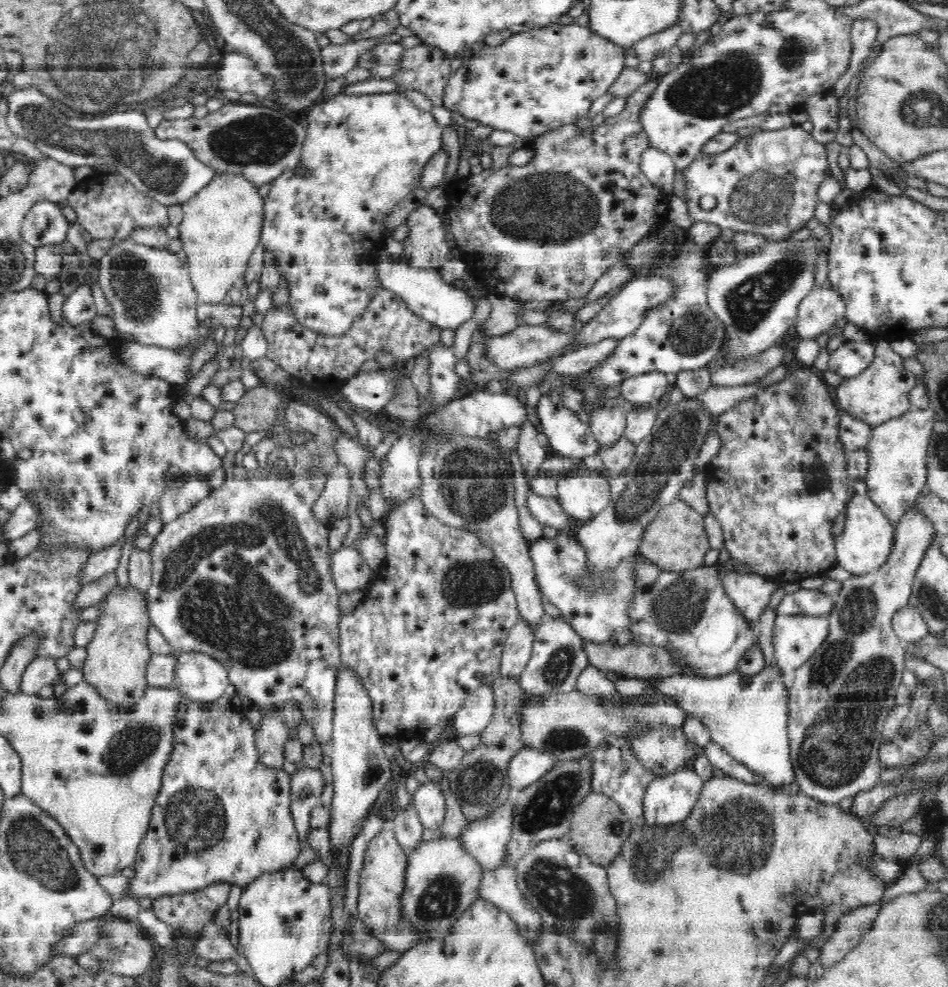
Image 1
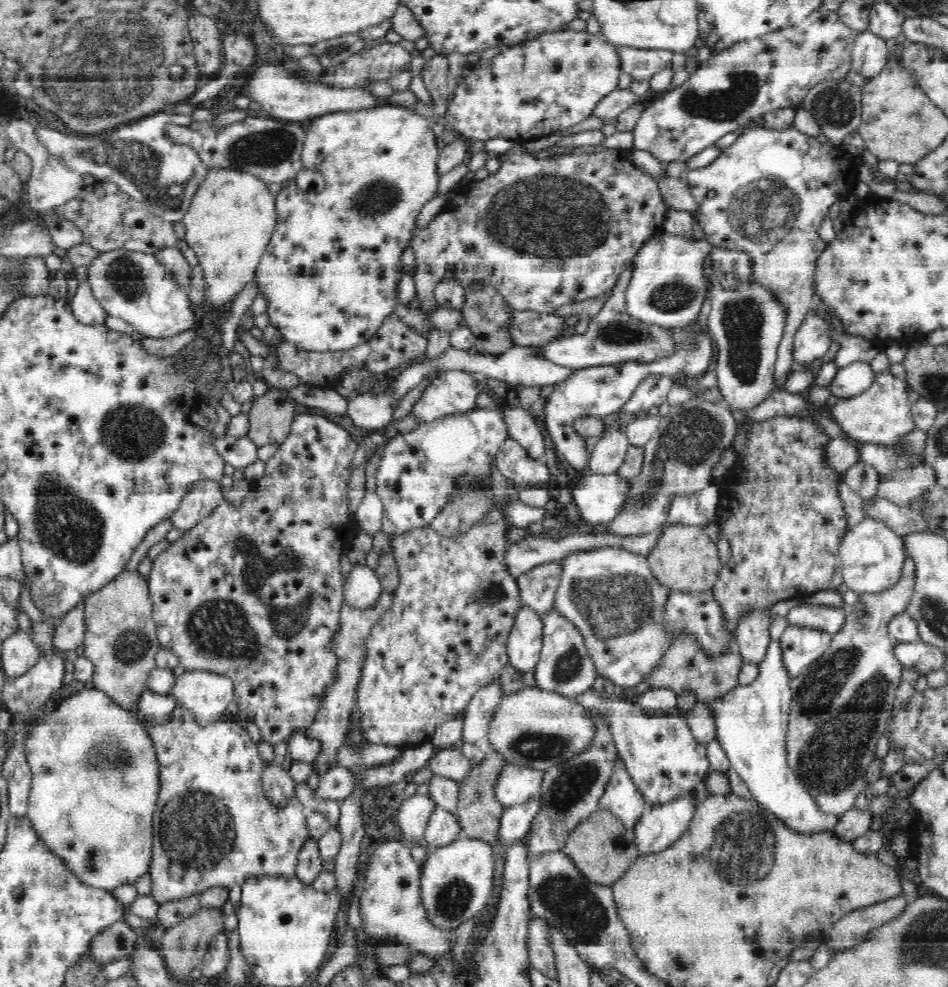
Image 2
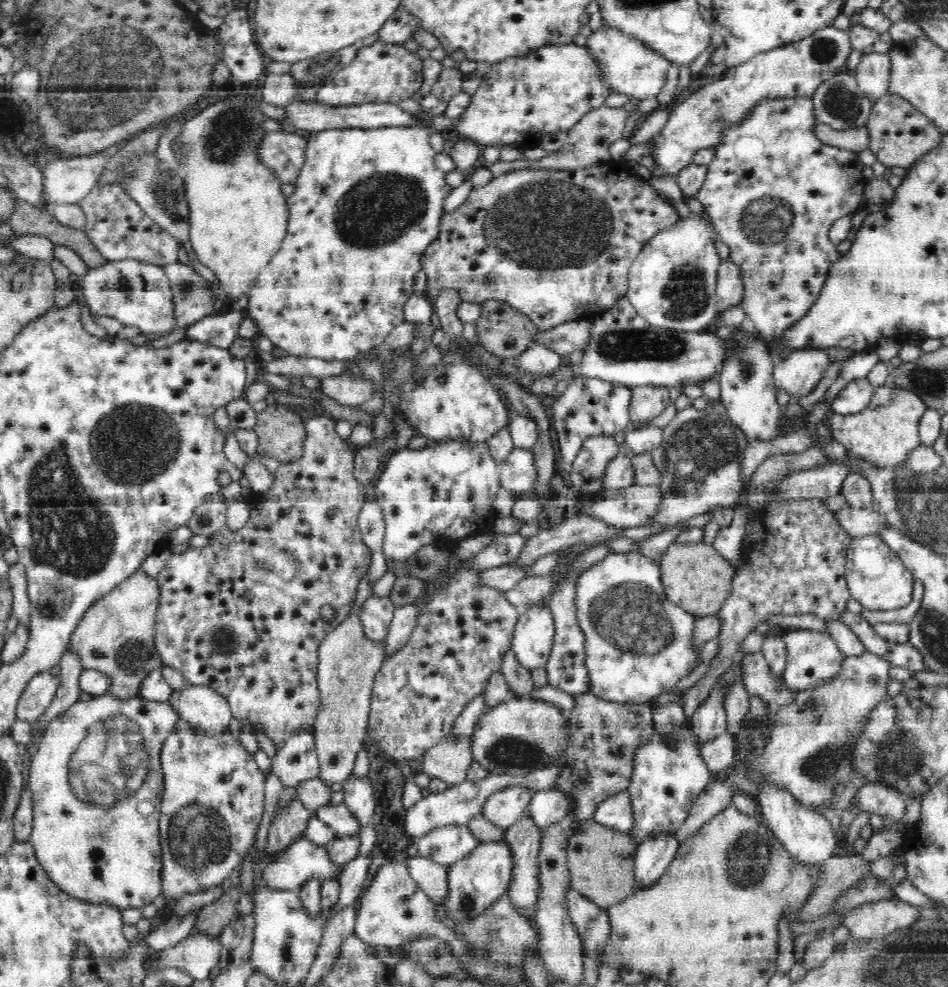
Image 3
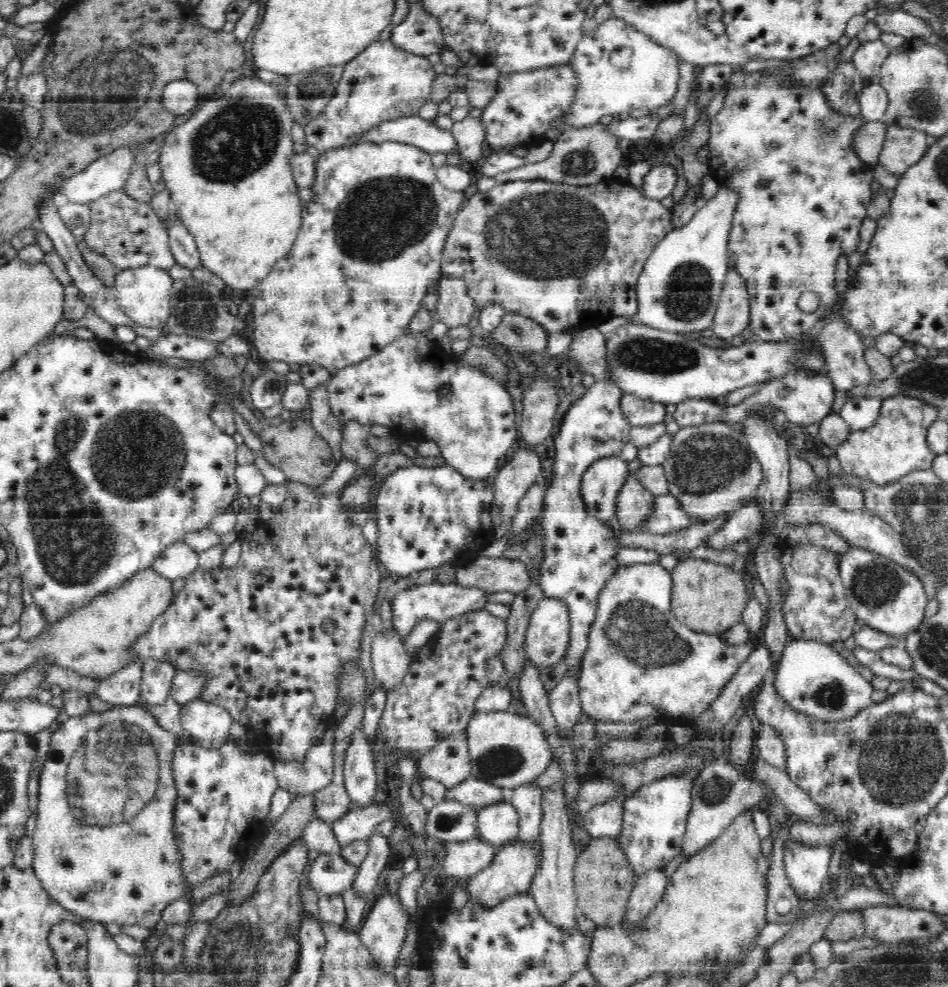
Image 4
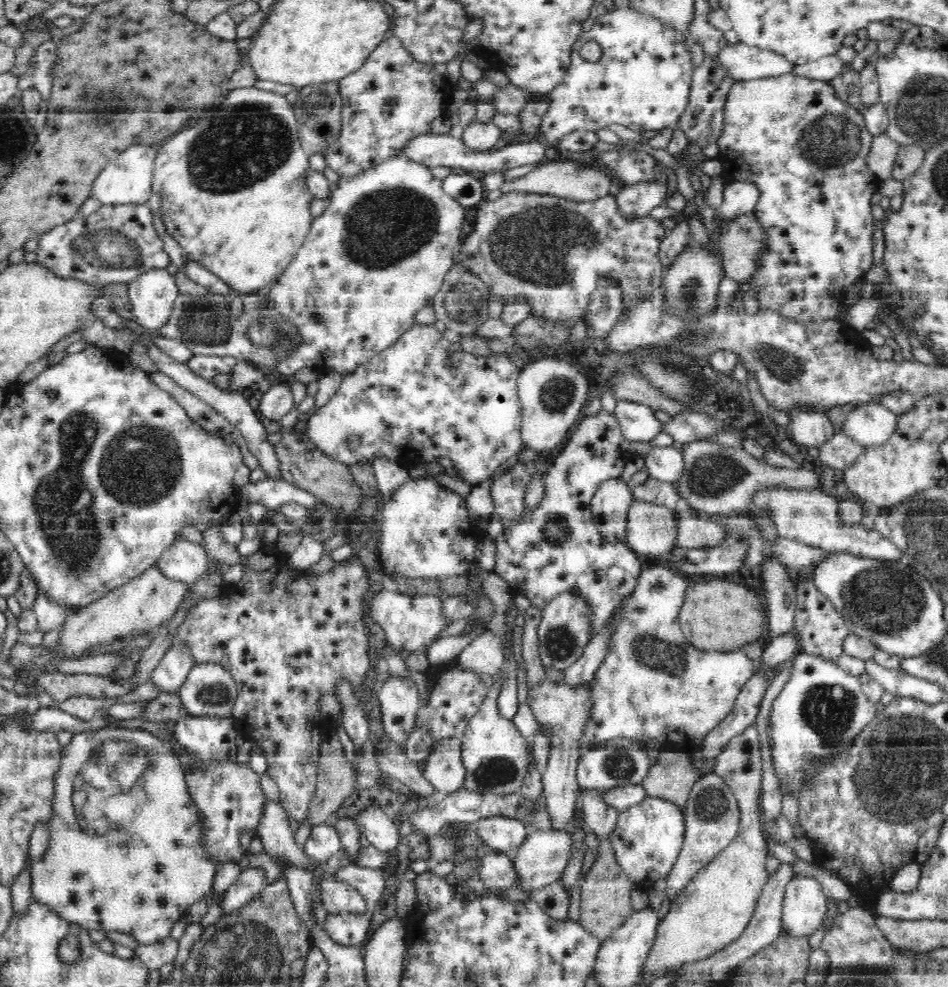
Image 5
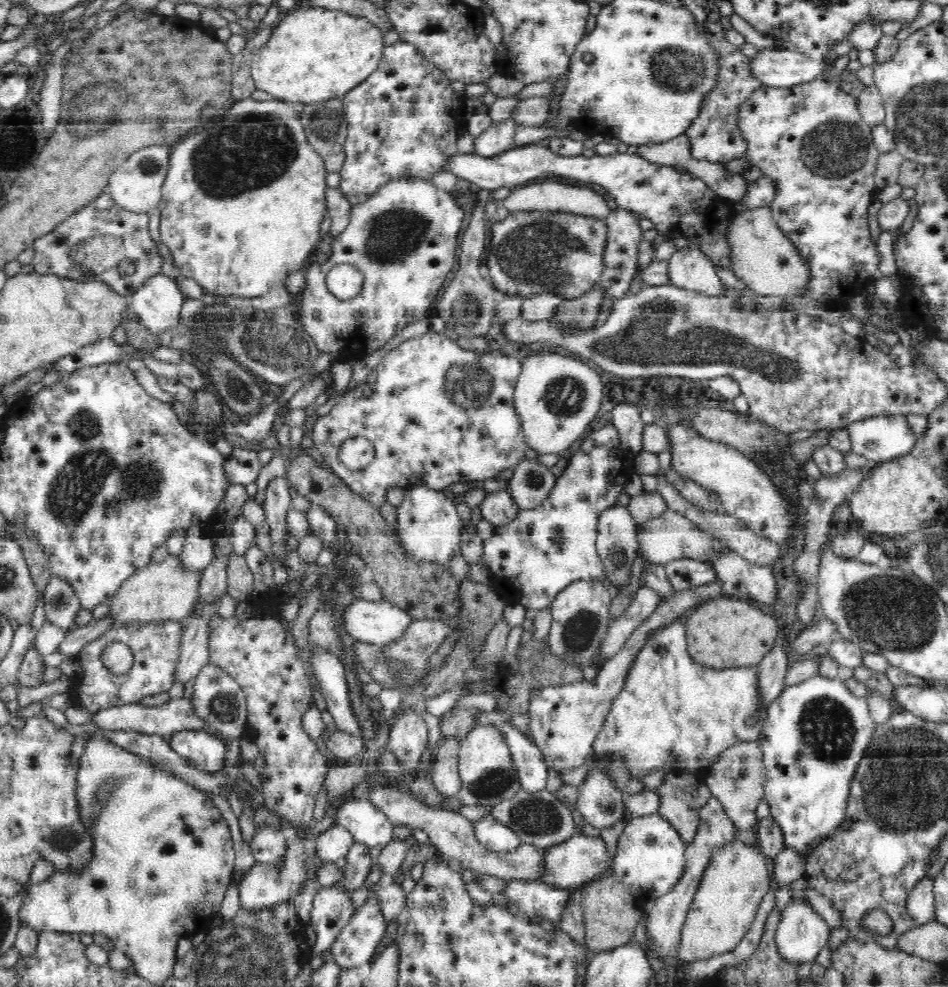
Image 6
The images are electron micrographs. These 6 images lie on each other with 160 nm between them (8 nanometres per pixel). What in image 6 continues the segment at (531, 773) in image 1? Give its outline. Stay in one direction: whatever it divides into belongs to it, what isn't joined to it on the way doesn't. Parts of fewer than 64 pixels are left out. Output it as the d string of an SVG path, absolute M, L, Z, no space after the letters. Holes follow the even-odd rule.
M491 816L476 821L473 825L478 843L482 843L488 852L514 852L521 845L520 837L514 830Z

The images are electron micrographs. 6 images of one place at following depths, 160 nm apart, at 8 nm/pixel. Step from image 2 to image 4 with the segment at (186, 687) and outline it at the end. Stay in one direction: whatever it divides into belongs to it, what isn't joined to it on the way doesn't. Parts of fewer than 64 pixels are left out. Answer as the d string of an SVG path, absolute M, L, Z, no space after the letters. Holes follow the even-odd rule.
M196 699L181 706L182 727L203 748L220 748L231 741L230 713L217 704Z

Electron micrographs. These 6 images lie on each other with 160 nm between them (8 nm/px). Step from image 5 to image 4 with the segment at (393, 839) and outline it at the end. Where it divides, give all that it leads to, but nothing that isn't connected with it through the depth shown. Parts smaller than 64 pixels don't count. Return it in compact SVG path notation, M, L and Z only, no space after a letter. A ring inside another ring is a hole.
M375 831L368 842L368 856L357 867L358 875L351 884L351 888L362 895L368 894L376 886L390 864L389 838Z

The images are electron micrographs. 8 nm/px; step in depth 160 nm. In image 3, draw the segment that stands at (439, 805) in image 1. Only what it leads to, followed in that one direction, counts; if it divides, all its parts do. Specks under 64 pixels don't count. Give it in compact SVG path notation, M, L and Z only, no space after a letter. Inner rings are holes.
M446 825L435 828L416 841L418 855L430 858L446 868L468 856L480 844L480 840L466 825Z

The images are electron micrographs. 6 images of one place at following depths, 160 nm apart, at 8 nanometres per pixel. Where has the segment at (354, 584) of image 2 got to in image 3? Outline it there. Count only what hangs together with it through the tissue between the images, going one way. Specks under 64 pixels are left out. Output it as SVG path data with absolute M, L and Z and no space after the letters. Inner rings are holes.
M370 593L365 601L359 604L359 617L366 636L370 641L381 643L386 640L388 627L392 620L395 607L389 597L380 597Z

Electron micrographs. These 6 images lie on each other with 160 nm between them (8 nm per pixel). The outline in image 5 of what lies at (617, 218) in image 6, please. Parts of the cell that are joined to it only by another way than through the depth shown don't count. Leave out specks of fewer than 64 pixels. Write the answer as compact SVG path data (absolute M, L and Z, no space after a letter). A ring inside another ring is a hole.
M657 182L636 183L632 187L621 188L615 196L618 203L618 211L626 219L640 219L650 215L650 212L660 206L666 200L666 190ZM600 279L598 289L590 295L589 310L585 318L588 326L592 327L599 336L610 332L619 322L624 303L622 303L622 289L612 279Z

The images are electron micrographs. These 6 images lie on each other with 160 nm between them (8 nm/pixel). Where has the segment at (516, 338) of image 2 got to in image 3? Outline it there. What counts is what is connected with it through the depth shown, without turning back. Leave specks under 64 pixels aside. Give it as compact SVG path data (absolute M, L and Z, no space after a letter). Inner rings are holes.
M570 320L558 327L552 327L548 331L537 329L533 343L543 344L567 359L573 350L583 350L590 338L592 323L584 320Z

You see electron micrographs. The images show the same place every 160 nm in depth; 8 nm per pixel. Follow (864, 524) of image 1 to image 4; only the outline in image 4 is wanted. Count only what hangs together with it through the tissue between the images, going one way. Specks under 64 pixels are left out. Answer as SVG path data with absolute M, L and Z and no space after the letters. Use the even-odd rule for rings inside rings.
M851 546L850 550L841 554L838 569L846 587L847 606L854 611L856 620L864 620L864 626L903 639L917 631L926 620L924 611L928 598L924 594L922 582L915 573L897 562L872 551Z

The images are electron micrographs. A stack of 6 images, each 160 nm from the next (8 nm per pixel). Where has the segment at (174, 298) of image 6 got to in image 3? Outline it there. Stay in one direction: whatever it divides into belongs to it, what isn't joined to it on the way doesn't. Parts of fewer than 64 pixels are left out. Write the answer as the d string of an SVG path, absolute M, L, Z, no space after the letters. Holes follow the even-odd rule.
M136 259L108 261L98 268L89 268L82 277L86 305L92 316L110 316L124 326L136 326L142 334L167 333L176 326L171 285L165 268Z

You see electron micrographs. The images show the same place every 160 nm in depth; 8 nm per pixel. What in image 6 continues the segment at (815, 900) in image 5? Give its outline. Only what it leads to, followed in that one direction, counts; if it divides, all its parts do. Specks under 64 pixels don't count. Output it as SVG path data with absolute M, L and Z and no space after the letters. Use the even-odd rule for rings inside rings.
M792 899L788 905L781 910L780 922L775 932L776 947L778 954L788 963L794 963L798 967L803 964L812 964L822 947L829 941L829 932L826 920L814 911L806 899Z

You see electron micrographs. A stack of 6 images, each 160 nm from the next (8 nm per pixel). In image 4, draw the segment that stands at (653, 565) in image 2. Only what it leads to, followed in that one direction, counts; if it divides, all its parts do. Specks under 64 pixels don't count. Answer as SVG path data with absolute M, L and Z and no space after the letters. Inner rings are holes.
M688 557L681 559L671 575L673 576L673 599L671 611L680 624L696 634L712 637L742 622L742 611L746 608L748 593L741 573L730 566Z

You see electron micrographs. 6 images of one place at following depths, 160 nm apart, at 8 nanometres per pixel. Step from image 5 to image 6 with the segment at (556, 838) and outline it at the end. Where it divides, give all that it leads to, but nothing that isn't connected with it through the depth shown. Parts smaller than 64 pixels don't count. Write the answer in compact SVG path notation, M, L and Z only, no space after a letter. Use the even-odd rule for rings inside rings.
M576 832L568 840L560 844L553 844L550 848L542 851L544 854L544 874L541 880L544 884L563 889L572 889L576 885L582 885L600 879L604 875L613 874L614 857L606 851L606 844L601 837L587 836Z

